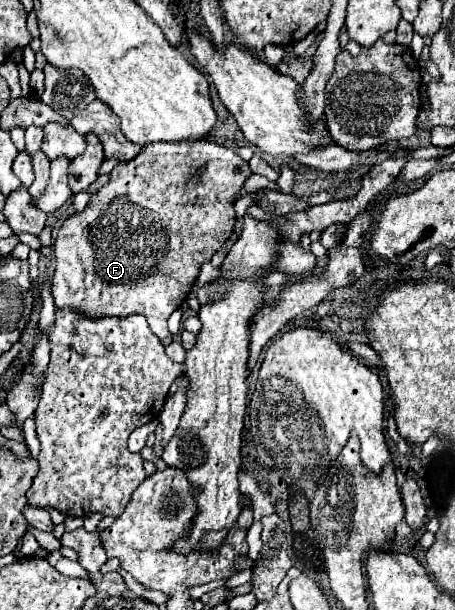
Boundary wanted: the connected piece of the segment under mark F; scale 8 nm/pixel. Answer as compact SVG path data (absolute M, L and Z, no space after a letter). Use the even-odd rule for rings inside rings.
M203 138L203 140L197 140L197 142L177 142L177 144L147 144L143 146L143 150L129 162L125 164L117 164L117 168L113 168L111 172L111 178L109 182L97 192L91 196L87 208L79 214L73 214L69 216L63 226L59 228L57 232L57 238L55 238L55 244L53 244L53 254L55 254L55 270L53 270L53 278L51 278L51 294L53 294L53 300L55 300L55 306L57 308L65 308L65 306L71 306L79 312L87 312L89 316L115 316L115 318L127 318L127 316L133 316L133 314L143 314L149 322L149 328L151 332L161 340L163 346L167 346L173 336L171 332L167 330L167 318L171 316L173 310L177 310L187 294L191 292L197 276L199 276L199 270L201 270L201 264L203 262L209 262L211 256L229 240L229 236L233 234L233 228L235 228L235 210L233 210L233 204L245 196L247 192L243 190L245 186L245 180L251 176L251 168L245 160L241 160L231 148L223 146L223 144L217 144L213 138ZM197 168L201 168L201 176L195 178L193 172L197 172Z

